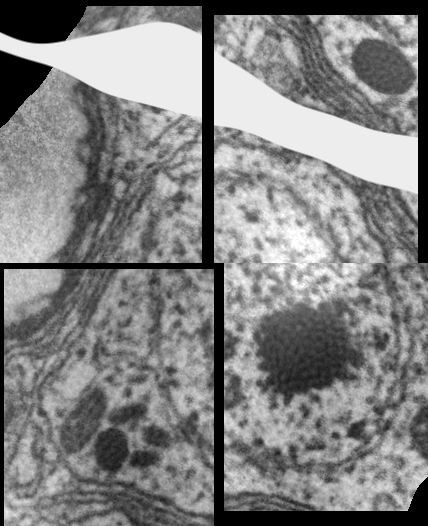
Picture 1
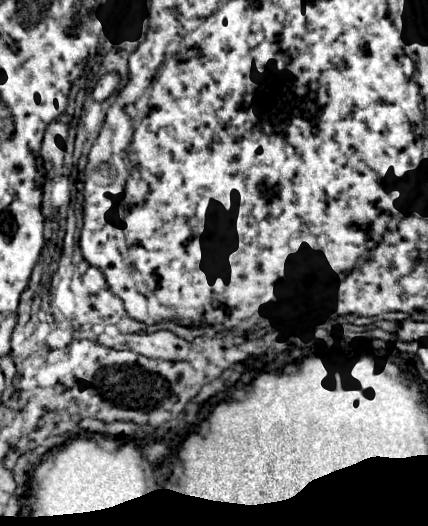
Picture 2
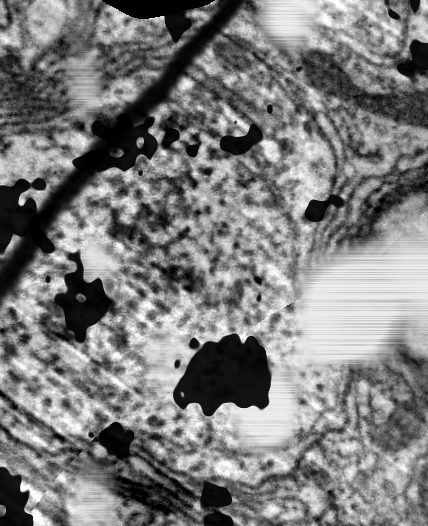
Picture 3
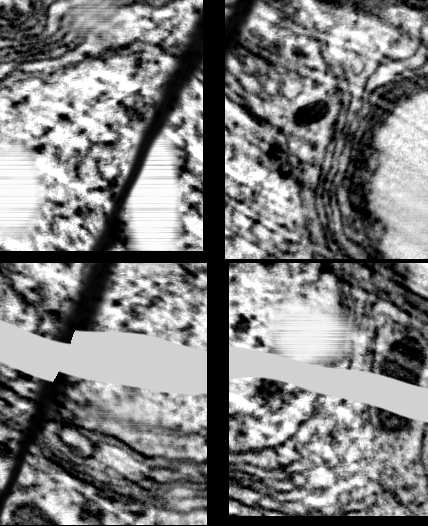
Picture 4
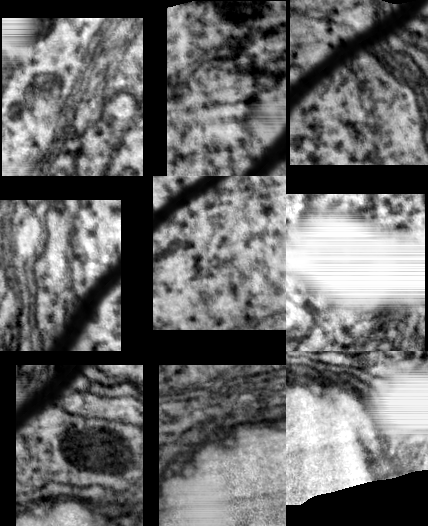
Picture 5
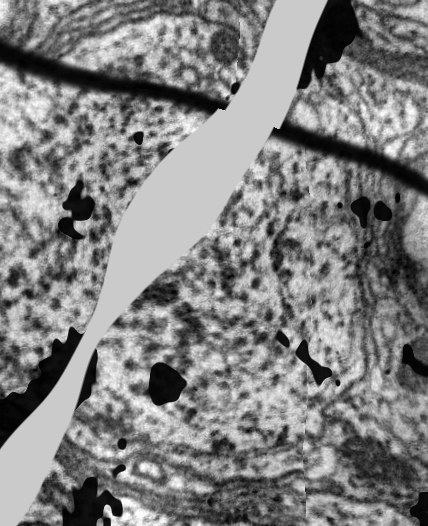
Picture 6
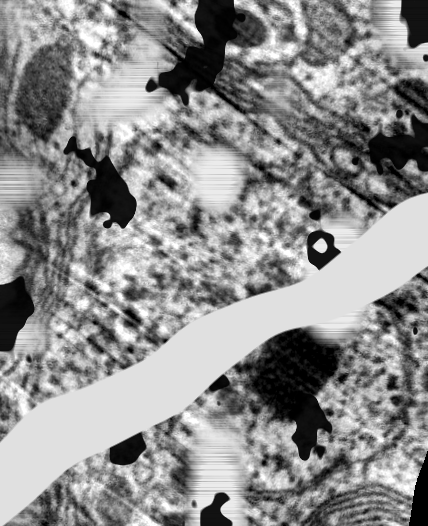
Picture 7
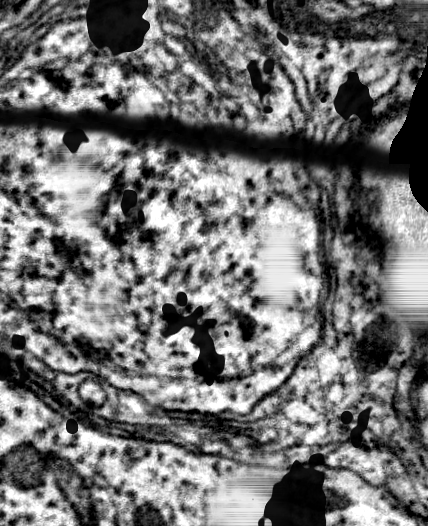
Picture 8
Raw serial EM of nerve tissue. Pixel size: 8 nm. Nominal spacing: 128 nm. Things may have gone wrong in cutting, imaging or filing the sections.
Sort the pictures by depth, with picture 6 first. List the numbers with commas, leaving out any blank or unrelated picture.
6, 3, 8, 4, 5, 2, 7, 1

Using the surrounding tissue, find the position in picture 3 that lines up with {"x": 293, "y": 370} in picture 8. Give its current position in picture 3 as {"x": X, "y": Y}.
{"x": 306, "y": 448}

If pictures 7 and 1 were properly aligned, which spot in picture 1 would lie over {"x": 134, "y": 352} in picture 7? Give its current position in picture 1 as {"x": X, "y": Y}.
{"x": 158, "y": 359}

